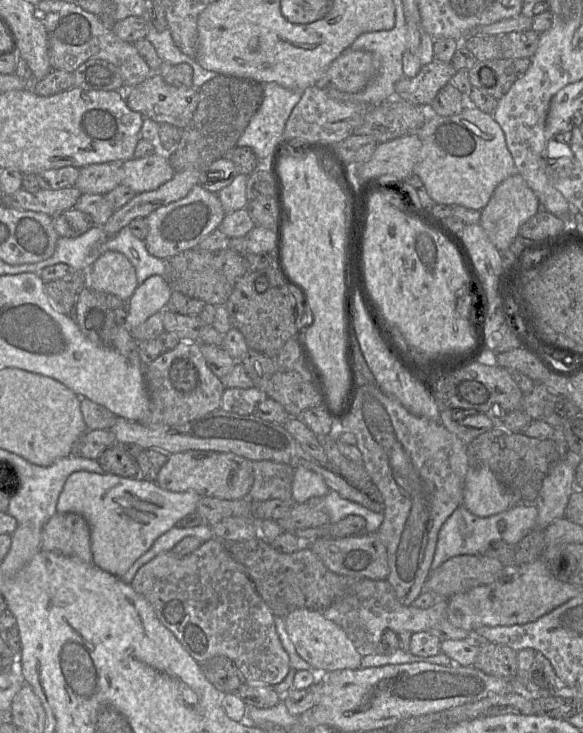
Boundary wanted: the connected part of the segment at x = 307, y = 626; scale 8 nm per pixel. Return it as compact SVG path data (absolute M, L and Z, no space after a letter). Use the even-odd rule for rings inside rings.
M299 608L285 618L285 626L290 640L302 659L310 664L317 673L337 670L358 669L361 667L362 655L343 629L331 620L326 619L321 611Z

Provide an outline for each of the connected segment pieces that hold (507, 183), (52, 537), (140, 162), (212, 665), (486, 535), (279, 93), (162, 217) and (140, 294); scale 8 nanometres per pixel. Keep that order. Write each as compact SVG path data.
M516 173L505 179L494 191L488 204L481 210L479 224L489 240L499 250L509 249L519 235L522 225L542 209L538 197L524 178Z
M56 513L42 528L41 549L93 563L90 527L76 513Z
M160 150L150 156L126 160L121 163L121 167L121 184L128 186L136 194L156 190L175 174L167 155Z
M215 656L198 663L206 679L223 694L236 693L245 682L242 673L226 656Z
M519 503L518 505L489 517L478 517L461 505L442 525L436 544L436 550L431 564L431 570L452 557L459 555L481 555L493 542L503 541L507 544L516 544L535 528L538 519L538 510L535 504Z
M266 82L264 84L264 99L242 133L236 147L251 148L259 159L260 166L268 166L270 170L270 165L276 156L276 144L281 140L287 120L301 99L301 95L301 91L284 88L276 82Z
M195 185L183 198L159 207L145 218L148 226L144 240L147 251L156 258L168 259L198 247L206 236L219 227L224 216L216 193L205 190L202 185Z
M159 275L150 276L142 284L139 284L126 302L126 329L131 333L150 316L163 312L171 293L172 289L169 283Z

